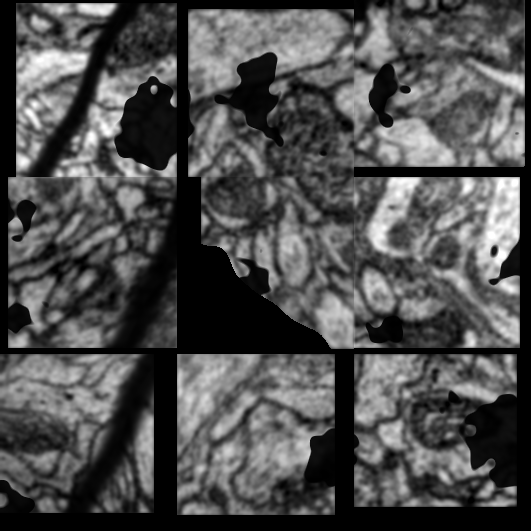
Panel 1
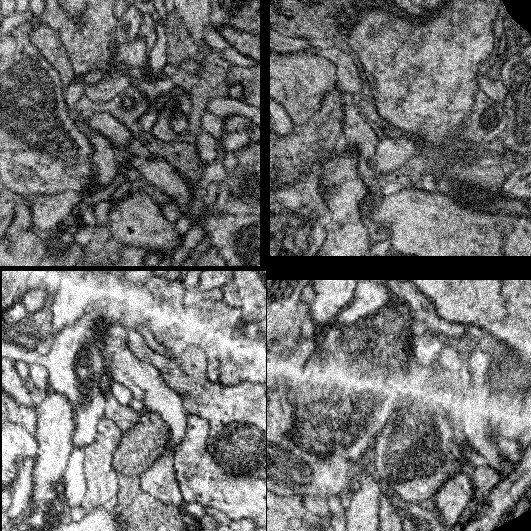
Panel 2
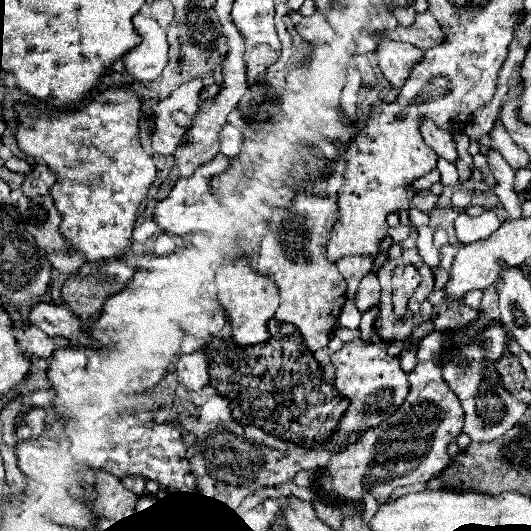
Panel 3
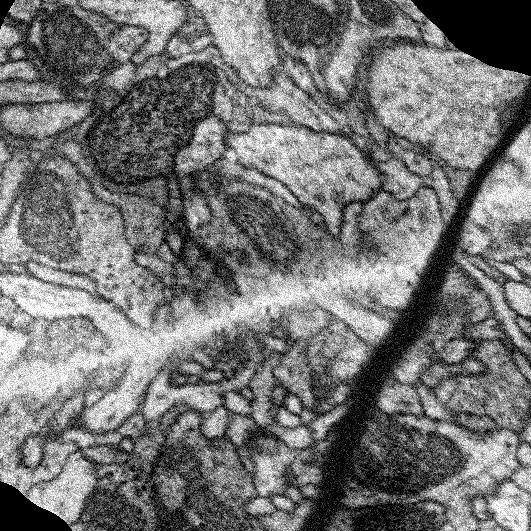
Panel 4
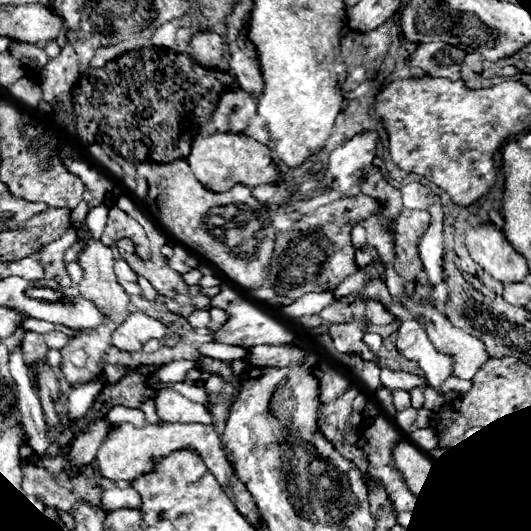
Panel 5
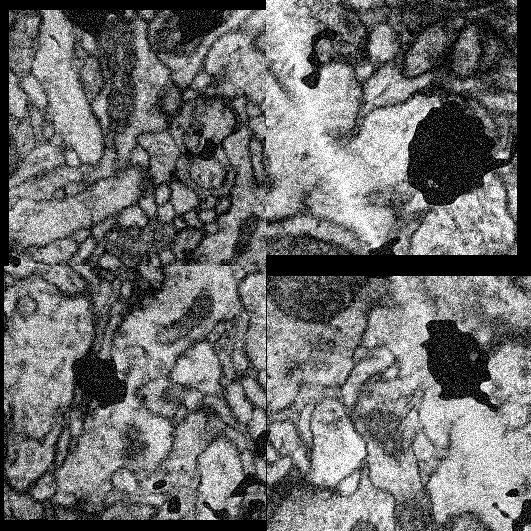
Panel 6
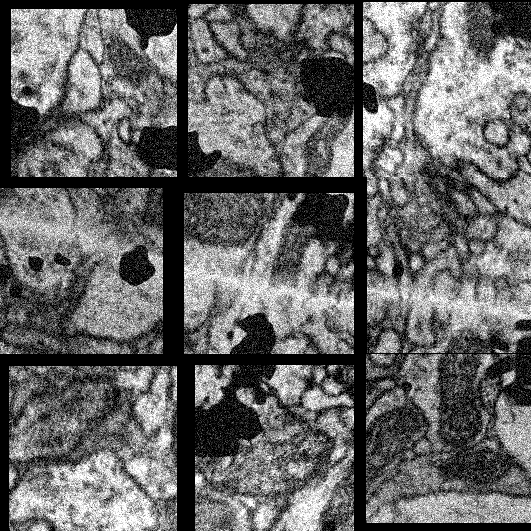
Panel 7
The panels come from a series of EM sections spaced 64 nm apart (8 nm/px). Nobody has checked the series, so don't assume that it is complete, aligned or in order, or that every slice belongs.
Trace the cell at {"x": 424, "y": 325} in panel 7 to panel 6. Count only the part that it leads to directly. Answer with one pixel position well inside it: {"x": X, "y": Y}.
{"x": 163, "y": 150}

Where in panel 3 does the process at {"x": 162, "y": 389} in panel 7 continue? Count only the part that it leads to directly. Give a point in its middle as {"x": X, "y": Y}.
{"x": 193, "y": 370}

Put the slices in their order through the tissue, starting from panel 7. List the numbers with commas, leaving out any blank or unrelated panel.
7, 6, 3, 5, 2, 1, 4

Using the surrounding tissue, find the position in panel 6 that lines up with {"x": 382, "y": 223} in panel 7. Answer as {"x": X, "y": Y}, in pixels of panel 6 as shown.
{"x": 164, "y": 245}

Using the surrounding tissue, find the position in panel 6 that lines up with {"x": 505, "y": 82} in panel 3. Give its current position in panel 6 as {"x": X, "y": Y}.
{"x": 97, "y": 345}

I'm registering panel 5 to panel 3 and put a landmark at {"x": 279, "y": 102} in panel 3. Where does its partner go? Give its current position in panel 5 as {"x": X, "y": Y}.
{"x": 368, "y": 317}

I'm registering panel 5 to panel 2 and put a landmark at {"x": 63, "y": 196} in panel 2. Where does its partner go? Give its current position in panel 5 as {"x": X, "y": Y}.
{"x": 238, "y": 393}

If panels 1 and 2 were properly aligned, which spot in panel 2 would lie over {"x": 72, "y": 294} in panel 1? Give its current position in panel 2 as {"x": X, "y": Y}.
{"x": 176, "y": 67}

